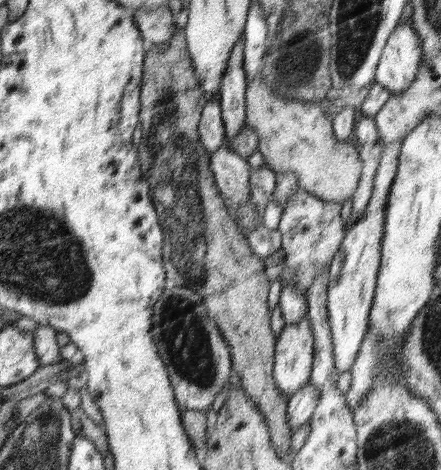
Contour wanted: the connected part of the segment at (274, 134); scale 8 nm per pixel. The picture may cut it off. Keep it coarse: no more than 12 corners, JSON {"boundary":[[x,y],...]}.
{"boundary":[[246,86],[245,126],[277,174],[326,202],[353,196],[362,160],[318,104]]}

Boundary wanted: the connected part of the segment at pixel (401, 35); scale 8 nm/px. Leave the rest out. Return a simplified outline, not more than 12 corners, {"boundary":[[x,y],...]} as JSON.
{"boundary":[[412,21],[387,40],[375,82],[398,95],[414,82],[421,40]]}

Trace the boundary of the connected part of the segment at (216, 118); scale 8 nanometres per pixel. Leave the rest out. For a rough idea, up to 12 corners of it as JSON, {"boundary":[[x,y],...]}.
{"boundary":[[221,105],[203,106],[198,132],[209,156],[225,145]]}

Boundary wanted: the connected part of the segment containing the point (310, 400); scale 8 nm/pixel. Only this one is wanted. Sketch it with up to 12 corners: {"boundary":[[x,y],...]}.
{"boundary":[[309,382],[288,397],[293,431],[311,420],[318,399]]}

